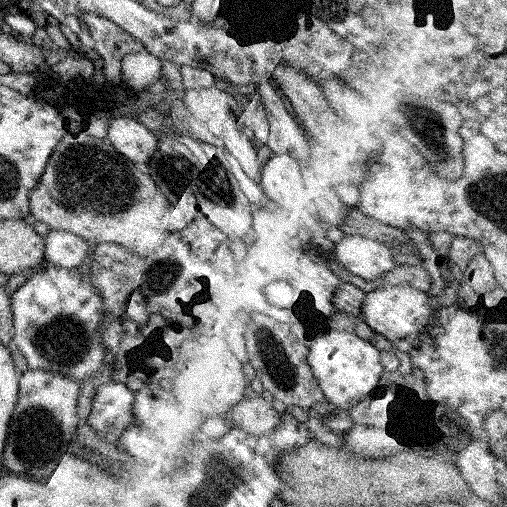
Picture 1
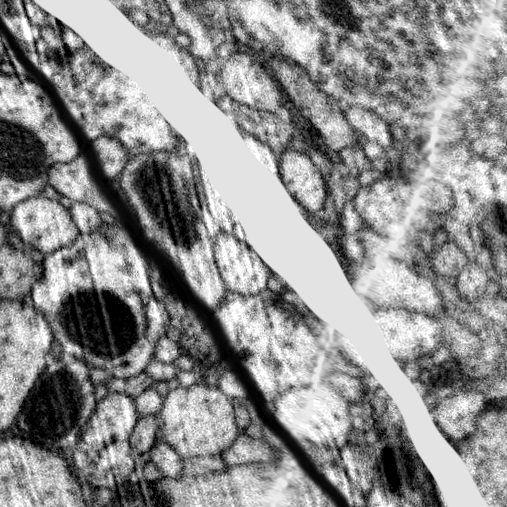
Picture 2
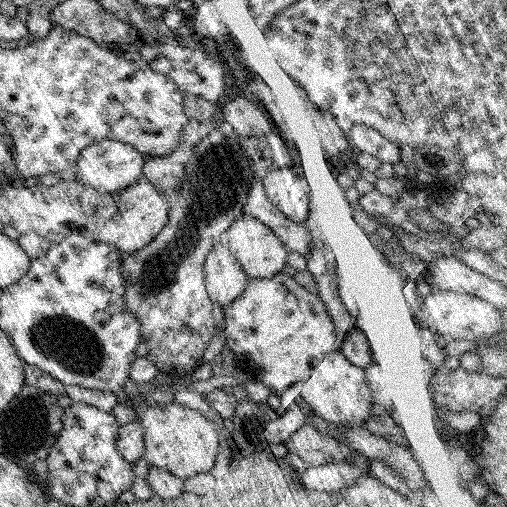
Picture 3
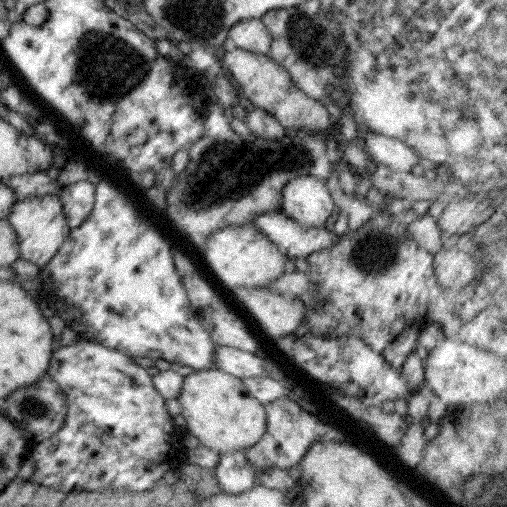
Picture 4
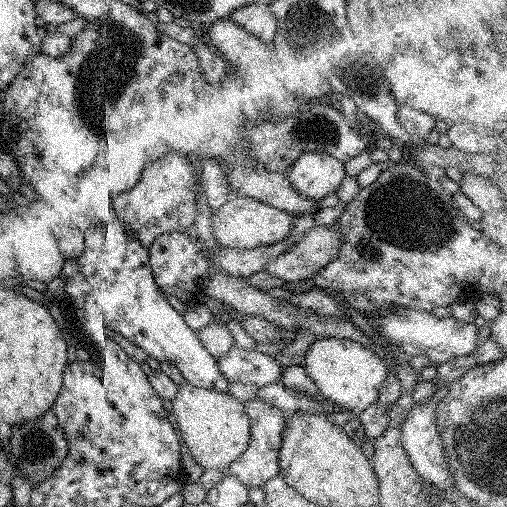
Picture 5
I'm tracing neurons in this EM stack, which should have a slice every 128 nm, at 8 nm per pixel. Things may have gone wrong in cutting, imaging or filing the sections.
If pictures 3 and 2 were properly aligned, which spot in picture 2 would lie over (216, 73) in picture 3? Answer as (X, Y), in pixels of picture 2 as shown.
(233, 46)

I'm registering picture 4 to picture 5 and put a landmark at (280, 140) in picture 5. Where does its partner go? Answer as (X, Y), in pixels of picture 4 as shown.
(261, 163)

